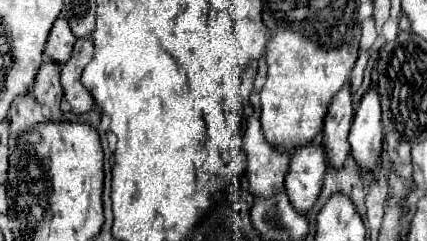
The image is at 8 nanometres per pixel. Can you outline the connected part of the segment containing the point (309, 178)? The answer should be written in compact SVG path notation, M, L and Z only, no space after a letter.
M313 142L291 154L291 168L285 178L287 198L299 214L309 214L317 202L327 172L325 150Z

